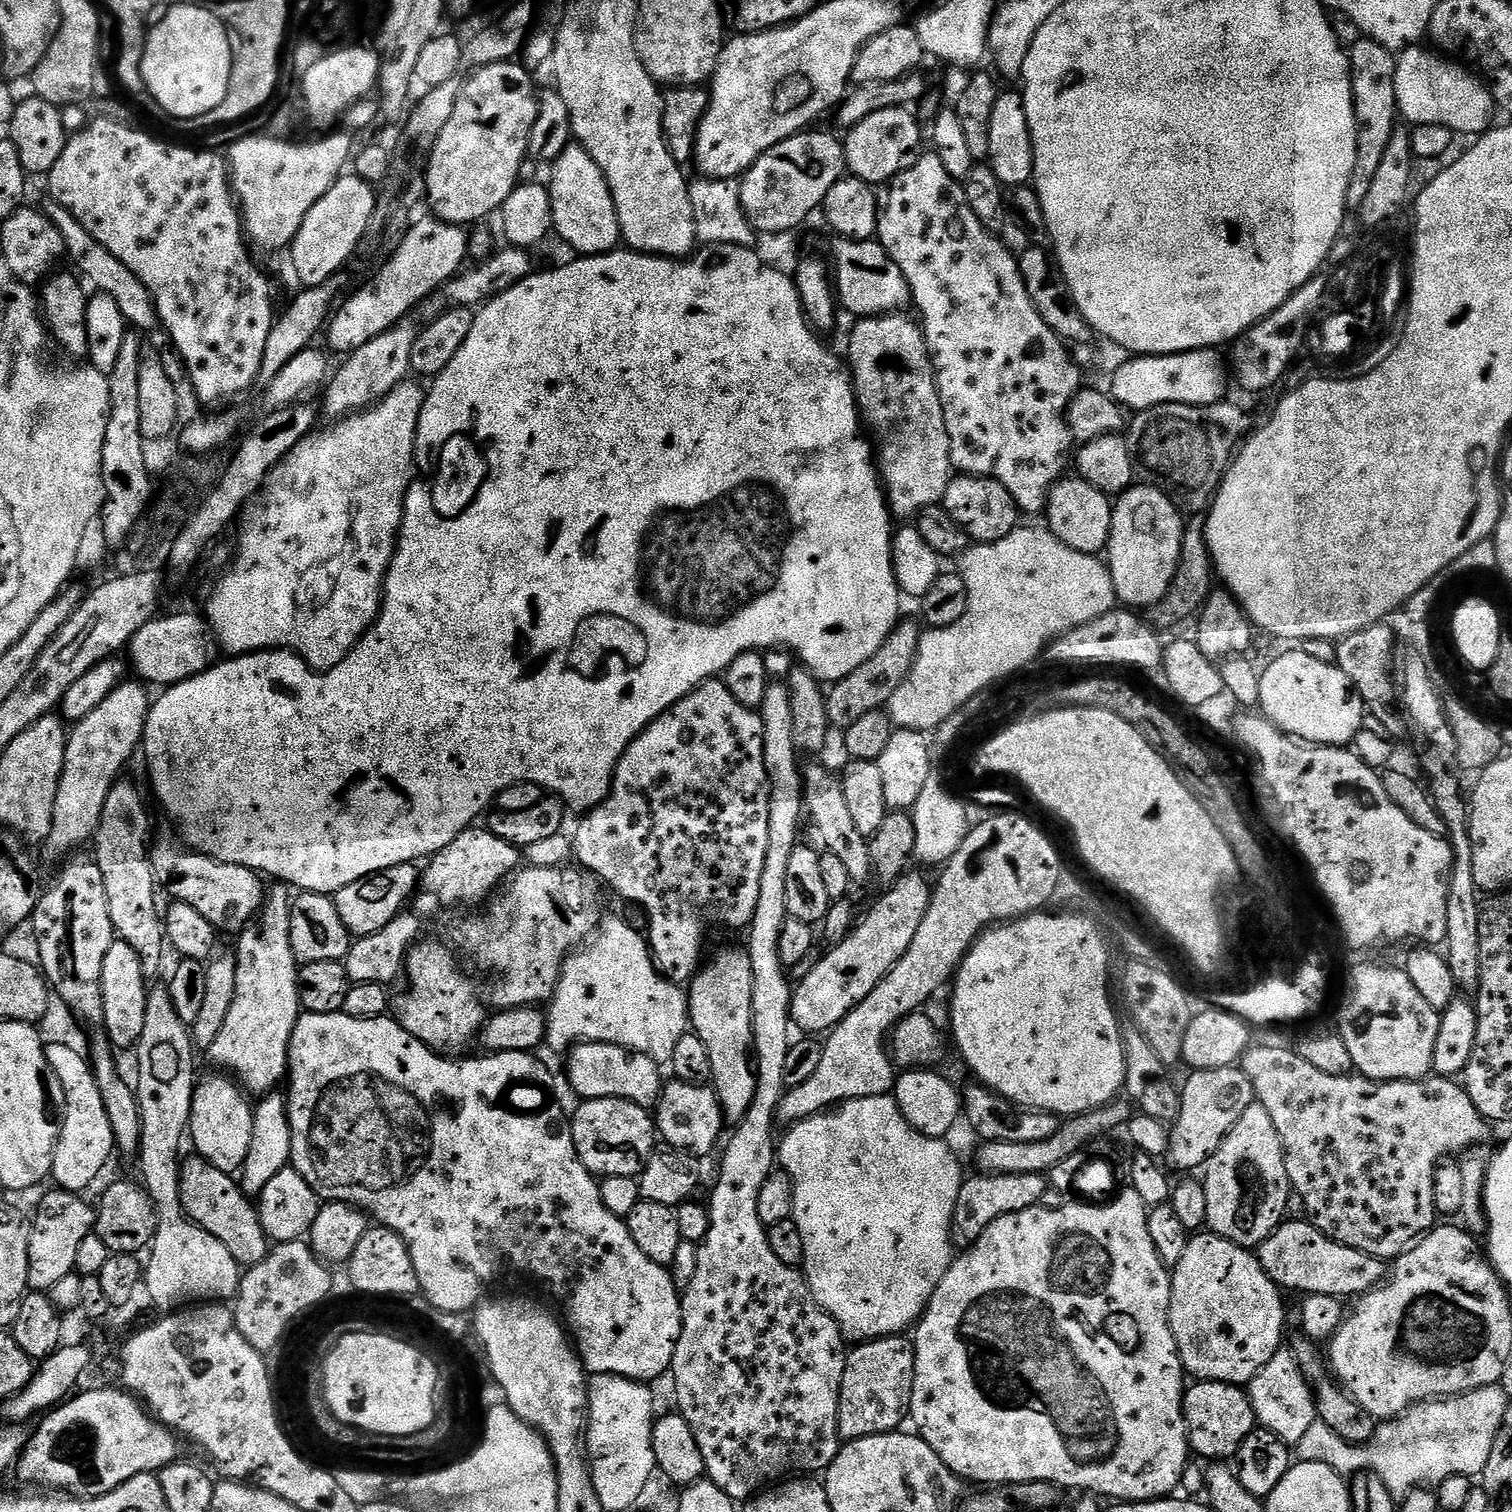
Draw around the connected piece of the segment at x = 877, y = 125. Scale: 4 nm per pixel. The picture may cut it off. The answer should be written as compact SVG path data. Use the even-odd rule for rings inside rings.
M911 107L891 108L890 110L877 110L876 113L870 114L870 118L862 118L858 126L847 129L843 137L844 145L844 167L853 176L857 176L862 182L873 186L884 186L894 179L902 170L910 170L914 162L918 162L922 155L922 149L925 147L926 136L920 133L920 124L916 121L916 116Z

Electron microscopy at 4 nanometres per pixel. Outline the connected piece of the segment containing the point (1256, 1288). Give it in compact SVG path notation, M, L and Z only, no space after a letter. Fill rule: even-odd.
M1211 1230L1201 1231L1188 1241L1182 1262L1171 1269L1172 1293L1170 1294L1170 1330L1178 1346L1185 1373L1197 1381L1213 1380L1227 1384L1247 1386L1274 1358L1282 1346L1284 1336L1284 1300L1281 1289L1276 1287L1266 1270L1262 1270L1259 1255L1217 1236Z

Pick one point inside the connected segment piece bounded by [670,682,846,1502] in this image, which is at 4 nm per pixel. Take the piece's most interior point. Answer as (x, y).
(758, 1368)

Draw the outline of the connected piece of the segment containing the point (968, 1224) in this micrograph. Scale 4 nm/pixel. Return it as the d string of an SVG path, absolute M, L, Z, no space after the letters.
M1041 1173L1032 1174L983 1174L969 1175L965 1179L962 1190L958 1194L958 1206L954 1221L955 1231L952 1233L952 1242L957 1249L969 1248L998 1218L1006 1214L1018 1214L1022 1210L1030 1210L1041 1203L1044 1195L1049 1195L1048 1181Z

